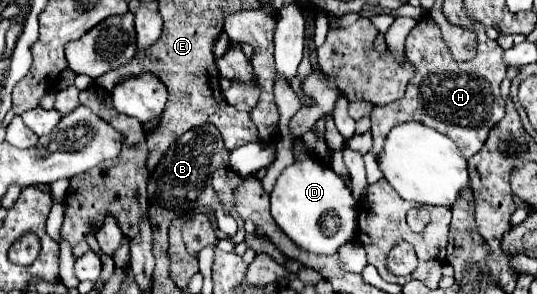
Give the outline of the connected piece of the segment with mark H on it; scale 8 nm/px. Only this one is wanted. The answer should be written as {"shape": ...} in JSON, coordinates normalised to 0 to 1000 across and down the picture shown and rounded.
{"shape":[[[791,54],[762,109],[754,143],[754,190],[773,224],[773,259],[758,286],[758,313],[747,340],[736,340],[721,361],[698,361],[691,381],[691,456],[695,456],[695,524],[702,531],[713,510],[724,442],[739,422],[773,408],[799,435],[818,442],[836,463],[866,537],[877,537],[903,490],[911,442],[940,395],[940,340],[933,333],[929,286],[940,265],[944,224],[933,190],[937,170],[922,136],[911,136],[903,88],[888,68],[877,68],[877,95],[888,109],[892,170],[888,190],[873,211],[847,211],[821,136],[818,95],[810,75]]]}

